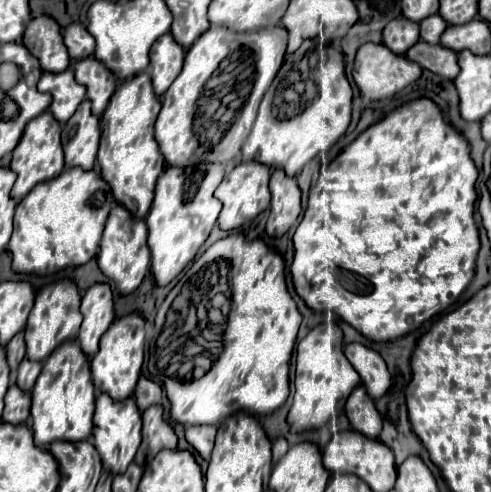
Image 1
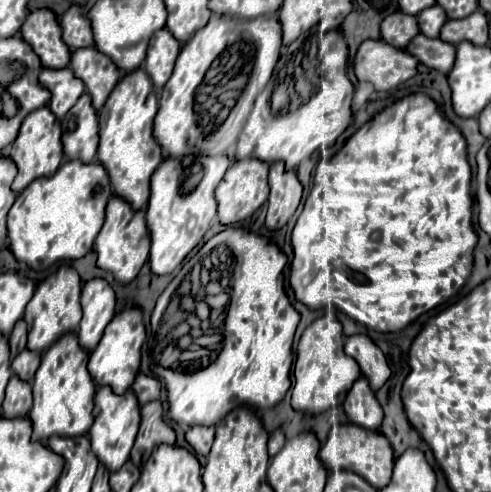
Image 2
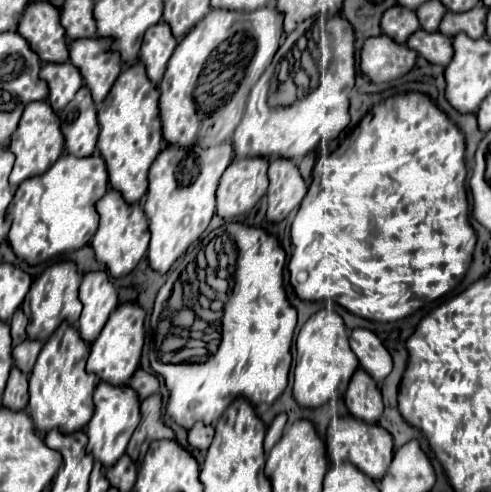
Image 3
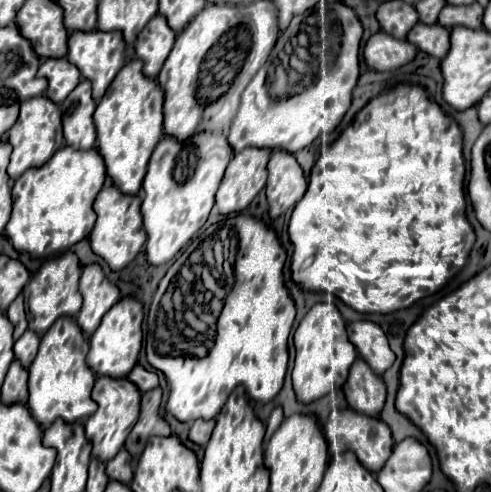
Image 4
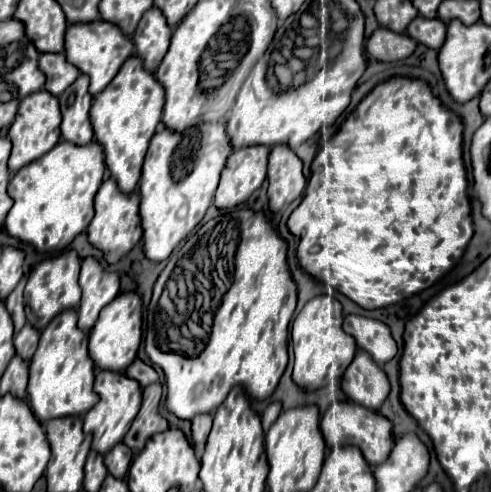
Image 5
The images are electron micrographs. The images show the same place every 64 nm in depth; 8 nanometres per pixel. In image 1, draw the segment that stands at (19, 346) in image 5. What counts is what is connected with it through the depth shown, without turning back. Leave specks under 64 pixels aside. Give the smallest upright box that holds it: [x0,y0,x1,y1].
[18,358,42,392]

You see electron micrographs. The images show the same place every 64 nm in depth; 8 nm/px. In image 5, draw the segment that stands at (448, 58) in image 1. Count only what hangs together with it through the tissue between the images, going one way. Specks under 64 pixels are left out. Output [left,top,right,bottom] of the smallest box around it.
[406,16,446,50]

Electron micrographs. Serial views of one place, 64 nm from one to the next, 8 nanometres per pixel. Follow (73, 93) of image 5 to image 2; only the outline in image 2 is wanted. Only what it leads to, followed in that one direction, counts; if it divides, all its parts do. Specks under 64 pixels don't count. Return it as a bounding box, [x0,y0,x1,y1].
[62,94,98,164]

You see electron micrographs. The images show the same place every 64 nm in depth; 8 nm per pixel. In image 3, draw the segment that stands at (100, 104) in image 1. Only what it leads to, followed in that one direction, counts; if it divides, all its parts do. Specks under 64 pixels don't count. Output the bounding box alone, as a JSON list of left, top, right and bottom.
[70,38,122,104]

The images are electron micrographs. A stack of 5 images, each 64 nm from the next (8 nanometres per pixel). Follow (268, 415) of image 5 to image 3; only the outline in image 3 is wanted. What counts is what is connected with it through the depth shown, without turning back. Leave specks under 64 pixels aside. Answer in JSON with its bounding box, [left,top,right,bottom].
[264,413,287,454]

